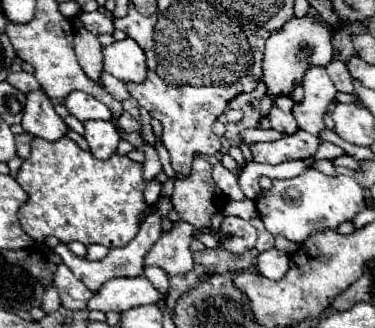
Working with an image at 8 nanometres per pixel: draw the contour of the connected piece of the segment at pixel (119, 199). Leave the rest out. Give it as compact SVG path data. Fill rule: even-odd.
M69 137L55 143L33 139L31 155L23 161L17 183L29 195L29 201L19 209L19 221L23 231L37 243L53 235L65 245L79 241L83 245L99 243L109 249L123 247L137 235L139 221L149 207L143 197L143 163L119 153L101 161Z

